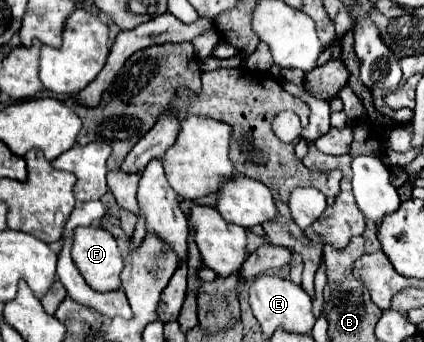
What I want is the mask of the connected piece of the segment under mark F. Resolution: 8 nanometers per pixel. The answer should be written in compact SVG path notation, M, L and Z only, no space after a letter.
M93 226L75 228L71 256L73 256L75 266L79 268L79 272L87 280L87 284L91 288L95 288L97 292L111 292L121 286L119 274L123 270L123 258L121 258L121 252L119 252L115 238L105 228L93 228Z

